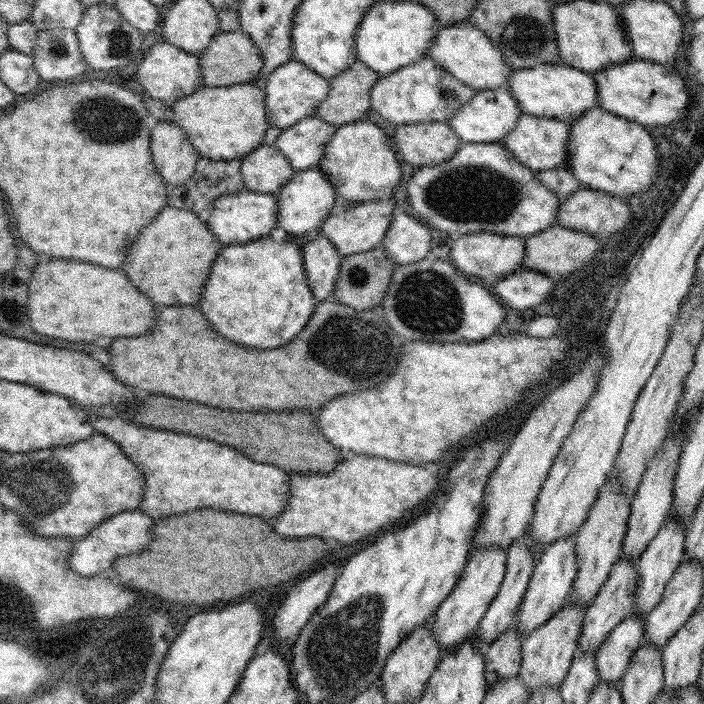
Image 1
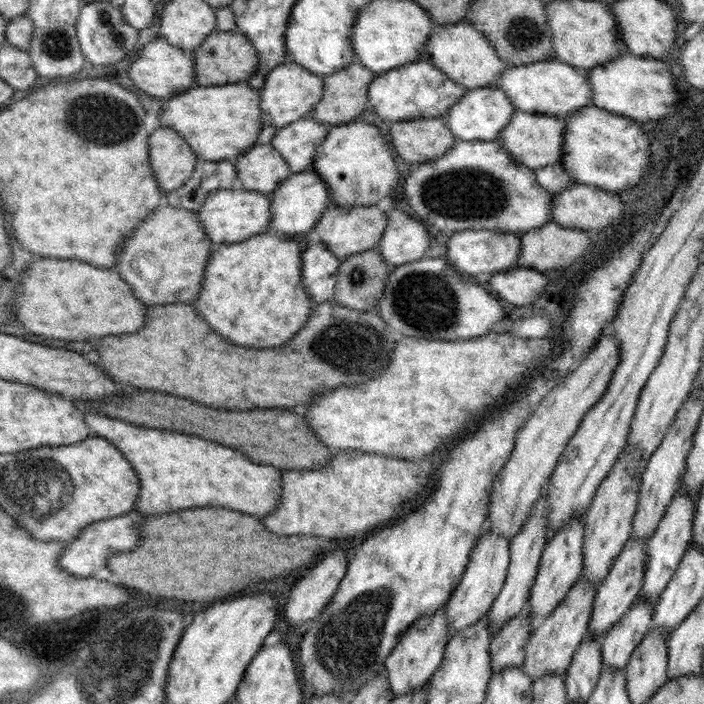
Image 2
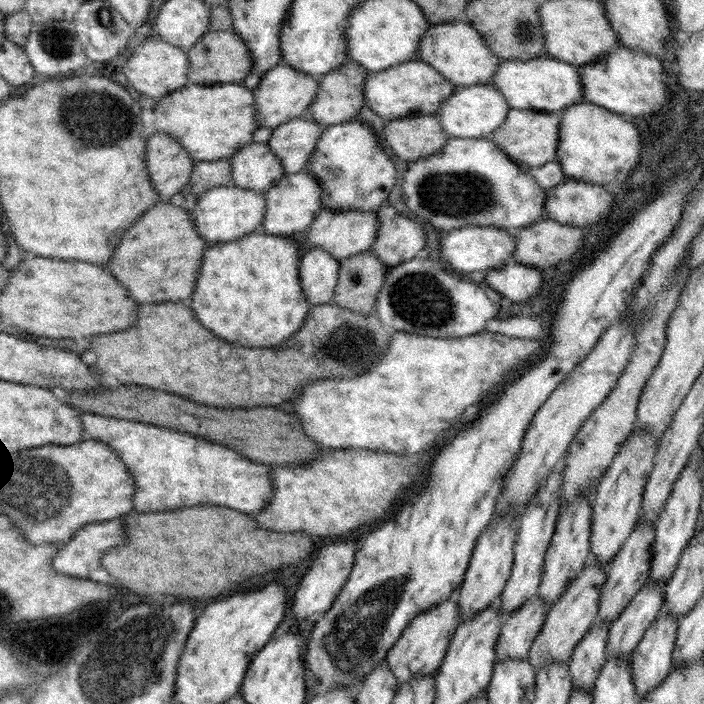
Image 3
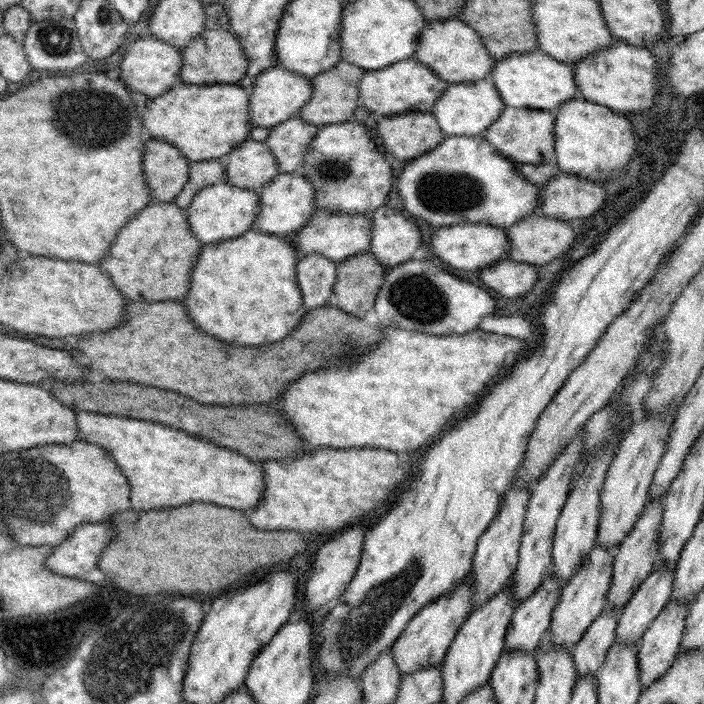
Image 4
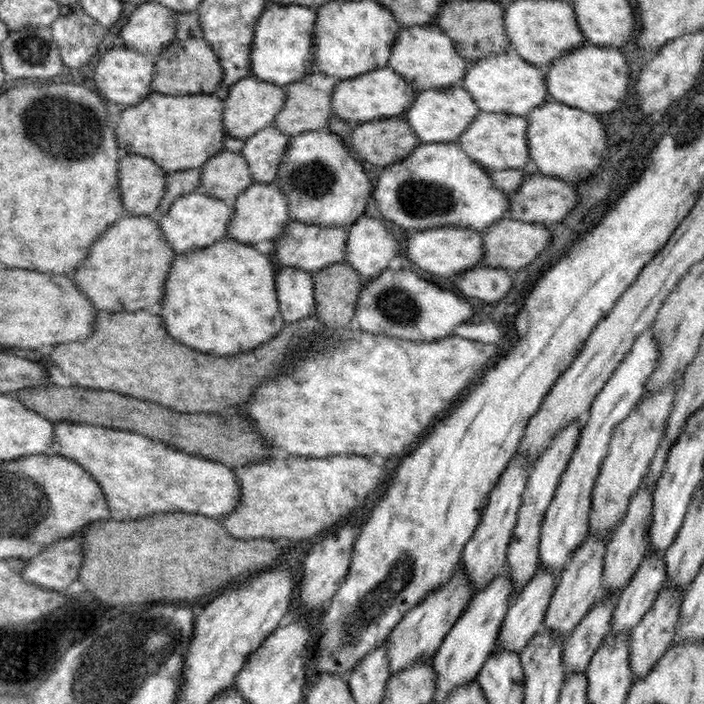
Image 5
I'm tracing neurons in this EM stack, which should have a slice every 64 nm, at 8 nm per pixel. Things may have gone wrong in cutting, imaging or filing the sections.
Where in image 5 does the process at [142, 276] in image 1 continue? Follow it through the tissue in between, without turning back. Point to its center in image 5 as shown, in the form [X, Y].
[126, 270]

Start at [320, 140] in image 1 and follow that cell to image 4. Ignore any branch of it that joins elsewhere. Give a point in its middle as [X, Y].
[290, 141]

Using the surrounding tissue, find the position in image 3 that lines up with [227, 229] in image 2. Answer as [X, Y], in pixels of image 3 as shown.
[227, 229]

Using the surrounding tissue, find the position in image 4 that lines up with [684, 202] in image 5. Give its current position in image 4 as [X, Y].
[703, 197]

